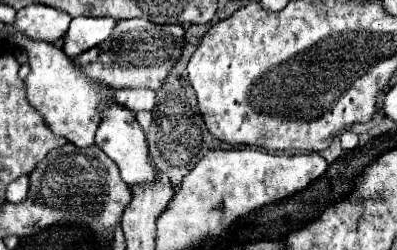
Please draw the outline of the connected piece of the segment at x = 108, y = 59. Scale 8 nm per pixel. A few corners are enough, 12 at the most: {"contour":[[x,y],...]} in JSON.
{"contour":[[120,20],[74,56],[94,82],[158,90],[182,52],[182,26]]}

